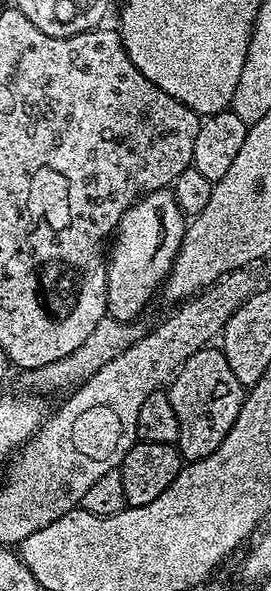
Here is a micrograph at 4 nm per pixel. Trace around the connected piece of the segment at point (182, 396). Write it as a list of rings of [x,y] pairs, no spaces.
[[[213,345],[201,348],[181,366],[168,384],[167,394],[178,419],[176,446],[185,461],[206,459],[223,445],[239,417],[243,402],[241,382],[231,373],[224,351]]]

